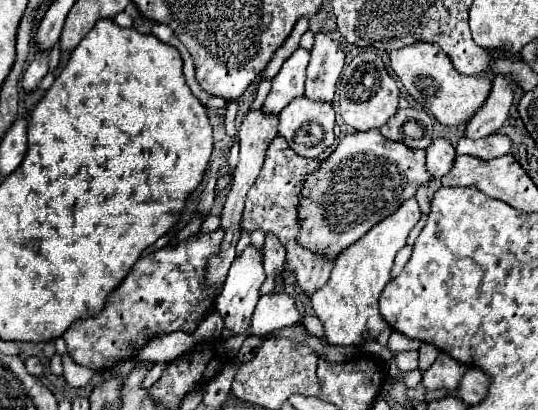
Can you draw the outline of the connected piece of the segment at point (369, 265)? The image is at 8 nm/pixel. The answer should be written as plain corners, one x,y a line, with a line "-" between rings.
410,198
394,214
390,214
390,218
384,218
378,226
374,226
370,234
364,234
358,242
336,256
330,280
312,296
312,308
324,326
324,338
328,344
360,346
368,338
378,340
378,336
388,328
378,312
378,296
390,280
398,250
406,244
406,238
418,224
420,216
422,212
418,202

